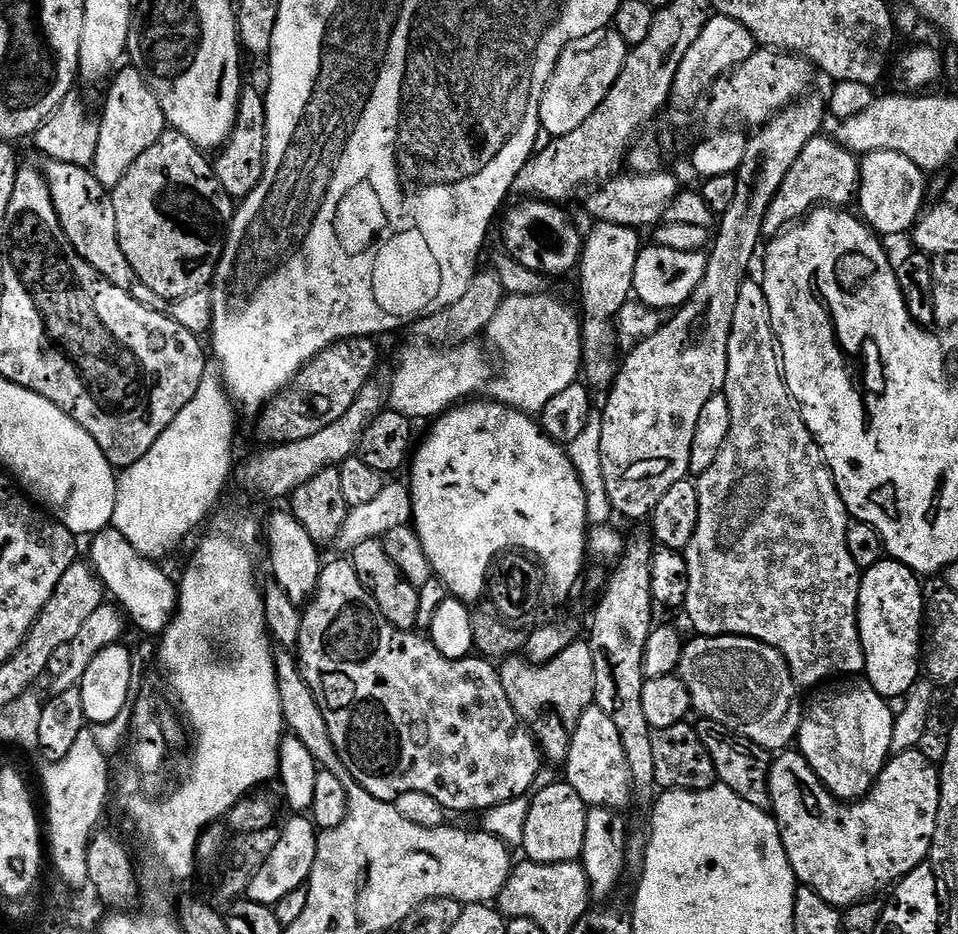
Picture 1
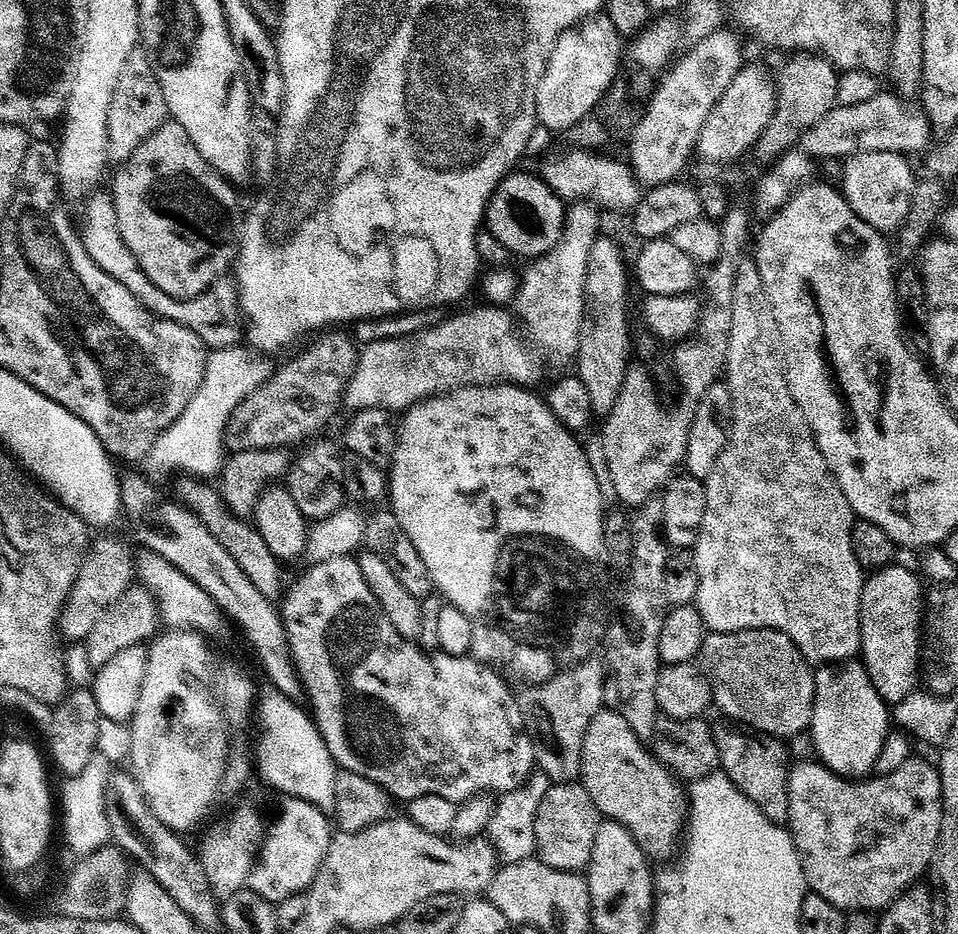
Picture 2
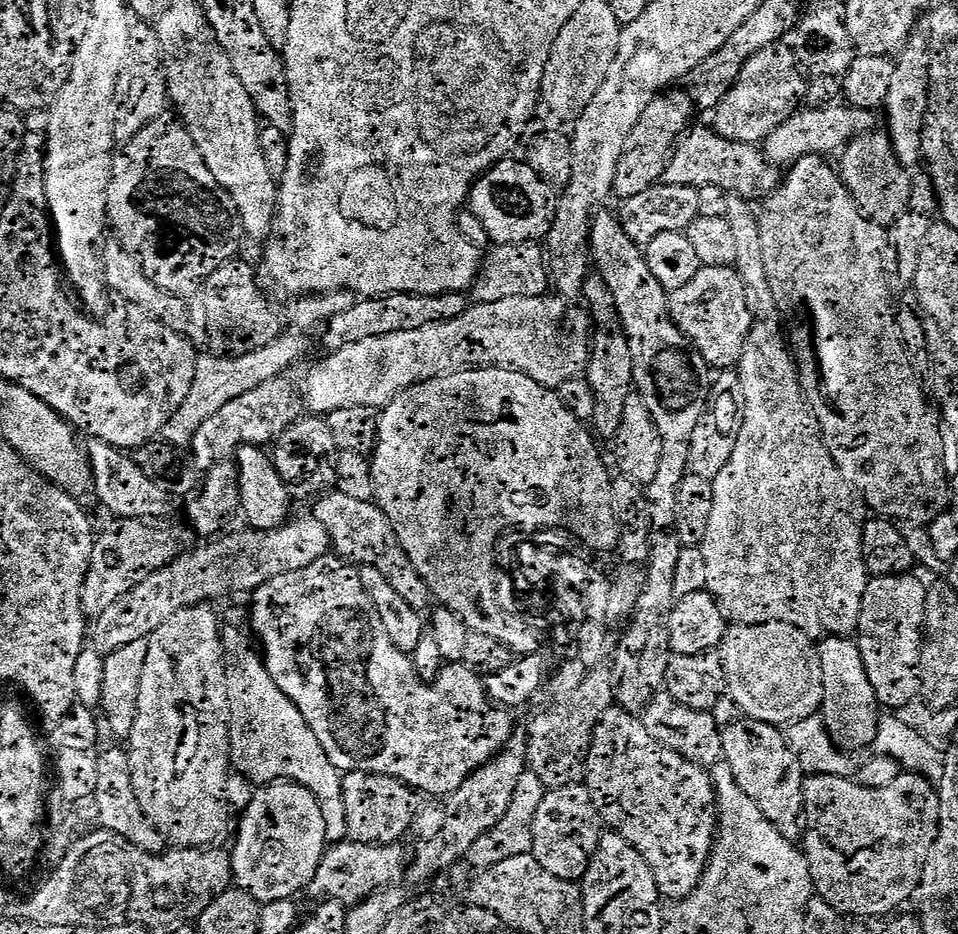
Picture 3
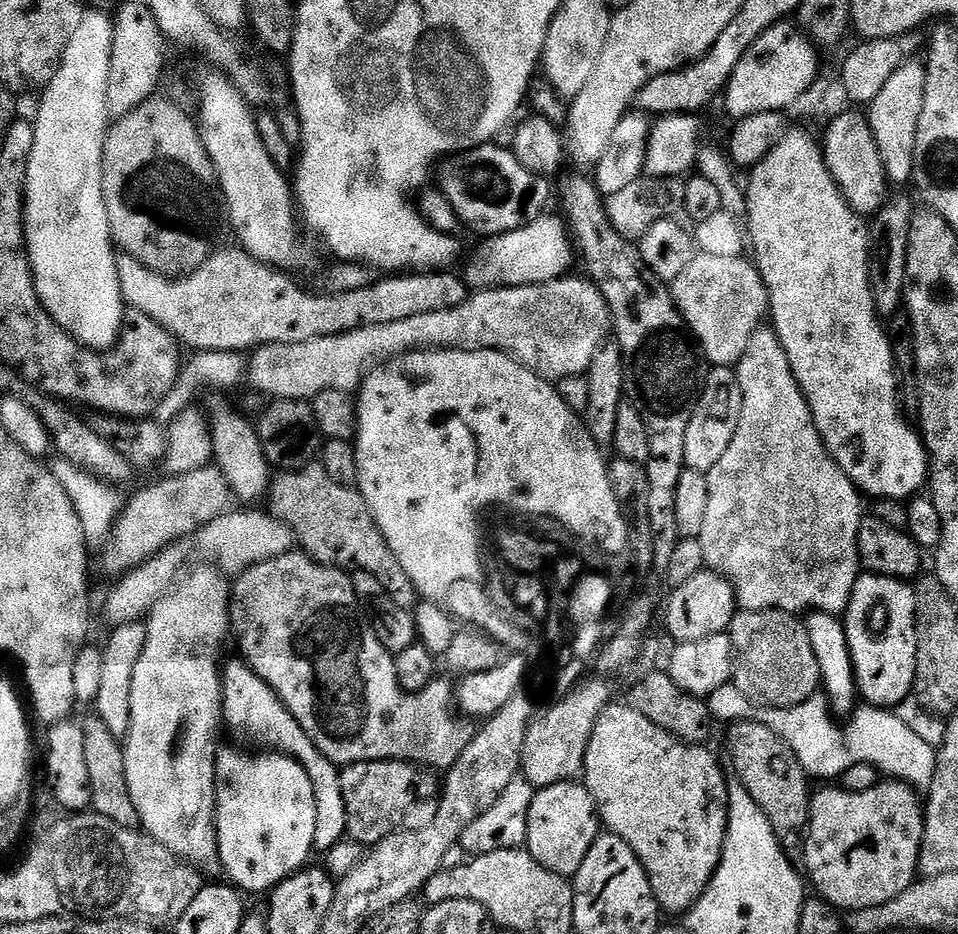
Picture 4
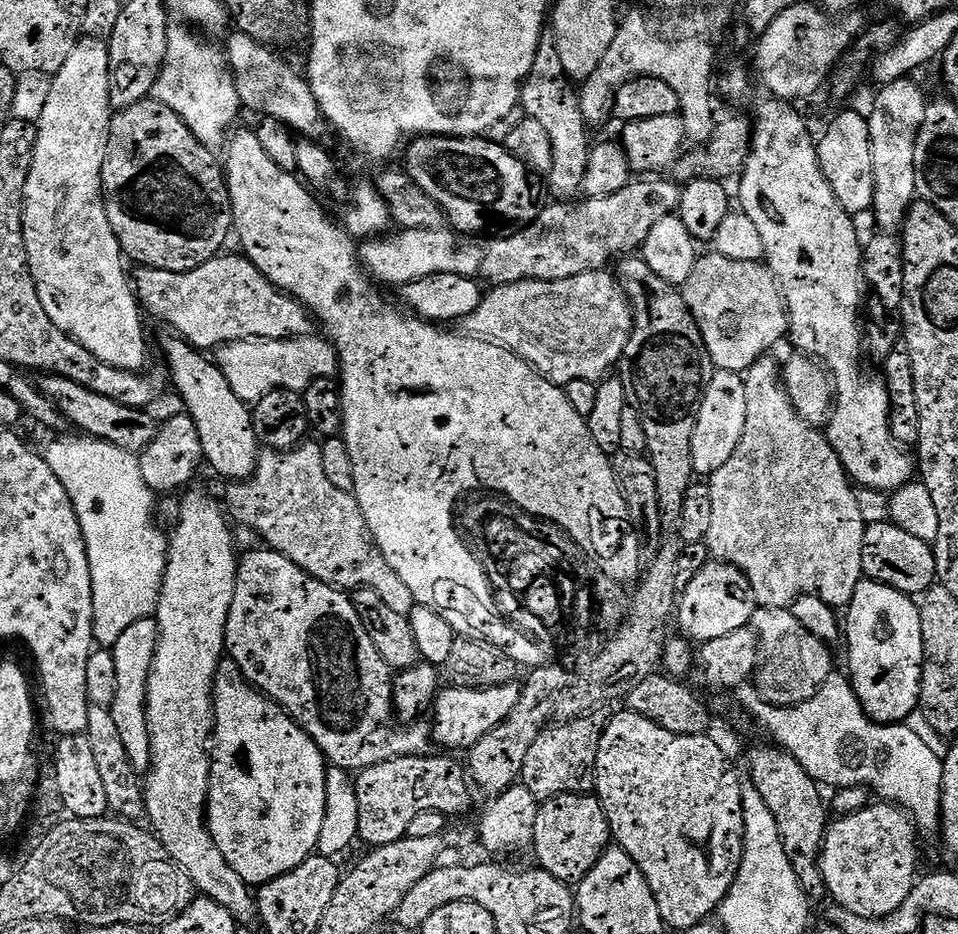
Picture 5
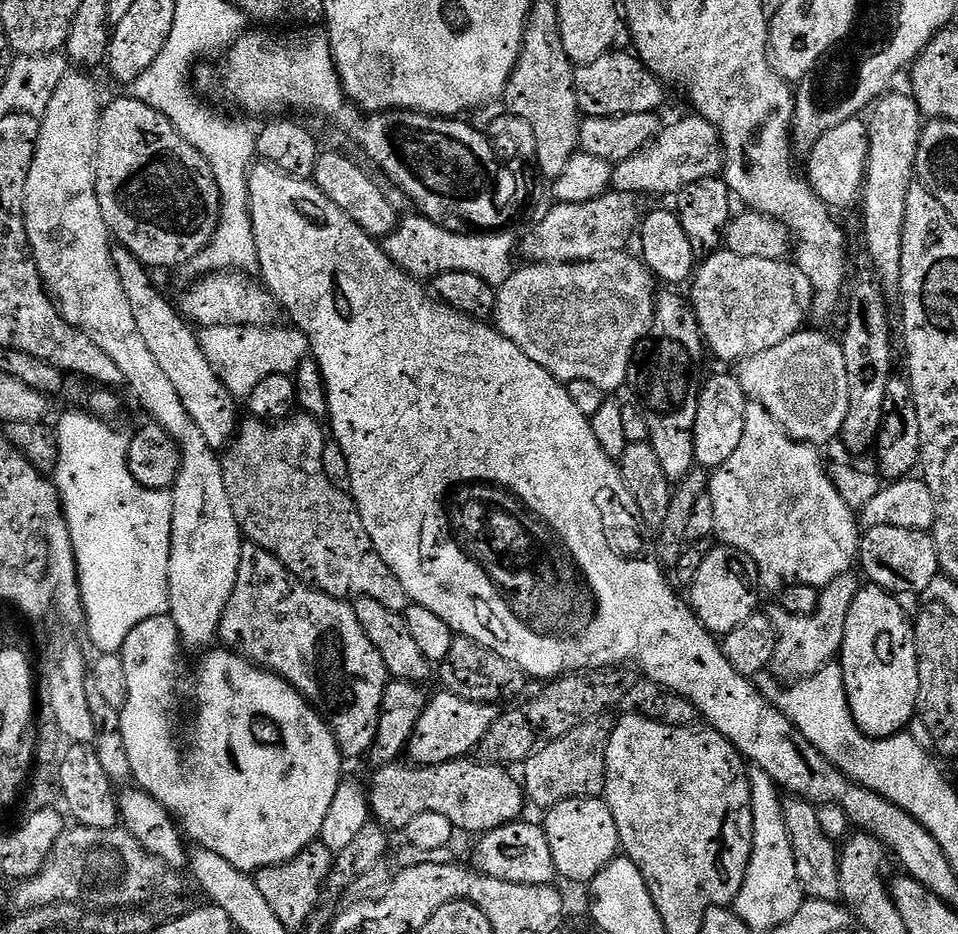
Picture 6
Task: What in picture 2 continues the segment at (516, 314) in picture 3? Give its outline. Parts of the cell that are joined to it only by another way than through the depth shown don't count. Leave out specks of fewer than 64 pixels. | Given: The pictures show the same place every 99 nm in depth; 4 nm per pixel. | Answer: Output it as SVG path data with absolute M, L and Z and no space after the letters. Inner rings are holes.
M504 306L483 307L476 308L473 312L464 312L461 316L446 321L445 324L437 322L432 328L410 334L408 337L374 341L372 344L363 345L356 358L356 369L353 370L352 377L348 379L348 385L342 393L343 403L345 405L348 403L352 410L381 408L393 414L400 414L422 400L431 400L433 396L455 392L457 388L465 386L478 384L536 386L532 384L540 380L540 364L528 353L529 345L522 339L513 313Z

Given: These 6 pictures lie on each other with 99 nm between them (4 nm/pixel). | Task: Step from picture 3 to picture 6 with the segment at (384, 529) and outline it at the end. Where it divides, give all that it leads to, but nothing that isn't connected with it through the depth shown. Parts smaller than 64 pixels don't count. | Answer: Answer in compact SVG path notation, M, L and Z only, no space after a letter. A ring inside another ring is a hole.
M293 414L275 422L255 418L245 421L245 424L243 421L239 425L232 443L222 456L226 494L230 494L230 506L241 533L251 543L274 554L282 566L286 566L299 580L317 588L319 592L342 602L355 602L363 596L374 598L374 602L382 602L386 610L403 613L410 601L402 582L398 582L390 566L382 562L378 550L374 550L374 542L370 542L366 526L362 526L356 501L345 489L330 486L330 478L326 478L322 470L326 432L320 429L321 421L303 414Z

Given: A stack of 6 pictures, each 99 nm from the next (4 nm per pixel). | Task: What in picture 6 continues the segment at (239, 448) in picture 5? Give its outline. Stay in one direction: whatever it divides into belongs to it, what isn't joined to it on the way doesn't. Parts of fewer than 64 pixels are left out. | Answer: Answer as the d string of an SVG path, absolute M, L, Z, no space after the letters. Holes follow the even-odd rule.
M113 247L112 261L118 274L118 282L122 282L126 302L130 304L130 314L134 314L134 323L138 326L146 347L150 349L150 355L157 360L158 367L164 371L174 390L178 390L178 398L182 398L186 414L194 418L194 426L202 430L202 438L206 438L210 447L217 450L227 449L238 431L237 401L230 394L230 390L226 390L218 374L214 374L210 362L206 362L199 335L195 331L191 332L193 329L180 315L177 305L173 301L171 304L156 289L156 284L152 281L153 273L138 258L134 258L130 250Z

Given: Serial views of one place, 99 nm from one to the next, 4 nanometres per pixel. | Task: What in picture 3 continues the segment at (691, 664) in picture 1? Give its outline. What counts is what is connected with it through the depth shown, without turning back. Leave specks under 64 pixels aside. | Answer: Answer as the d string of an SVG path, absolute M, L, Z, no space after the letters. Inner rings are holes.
M766 622L765 624L732 624L725 631L724 642L719 649L724 661L724 673L728 683L727 695L741 708L750 720L787 726L796 720L805 720L817 715L824 707L822 666L820 653L813 637L807 636L790 622Z

